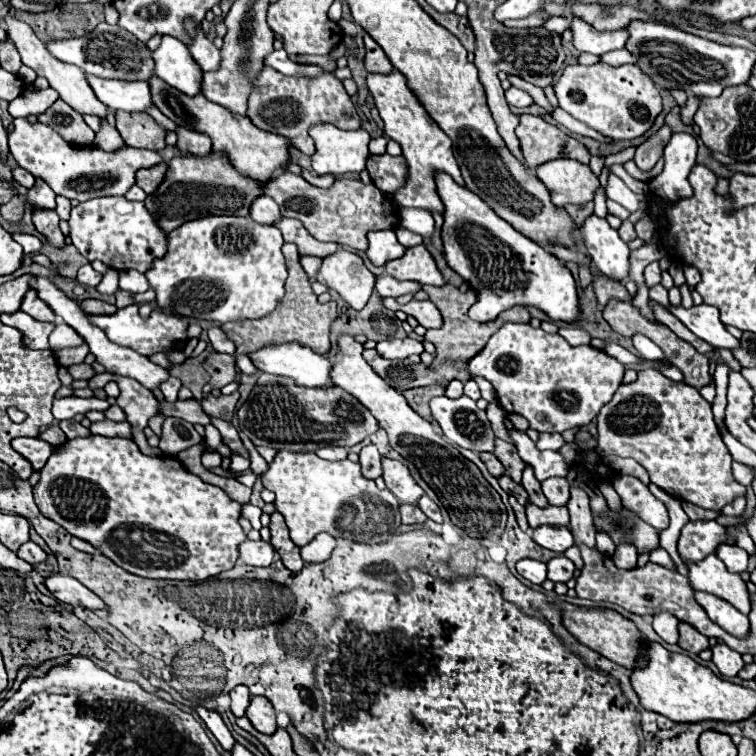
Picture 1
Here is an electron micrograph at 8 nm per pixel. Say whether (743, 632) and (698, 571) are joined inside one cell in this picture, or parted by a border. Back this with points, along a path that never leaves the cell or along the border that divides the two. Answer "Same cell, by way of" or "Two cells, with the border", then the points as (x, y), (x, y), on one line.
Two cells, with the border (696, 591), (709, 592), (709, 594), (718, 596), (720, 599), (732, 604), (736, 611), (748, 616)

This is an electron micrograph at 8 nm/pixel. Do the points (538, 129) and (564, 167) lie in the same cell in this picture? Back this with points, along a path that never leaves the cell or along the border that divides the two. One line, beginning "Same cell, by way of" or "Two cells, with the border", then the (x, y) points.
Two cells, with the border (533, 170), (549, 160), (556, 160), (562, 157), (574, 158), (583, 164), (588, 164)

